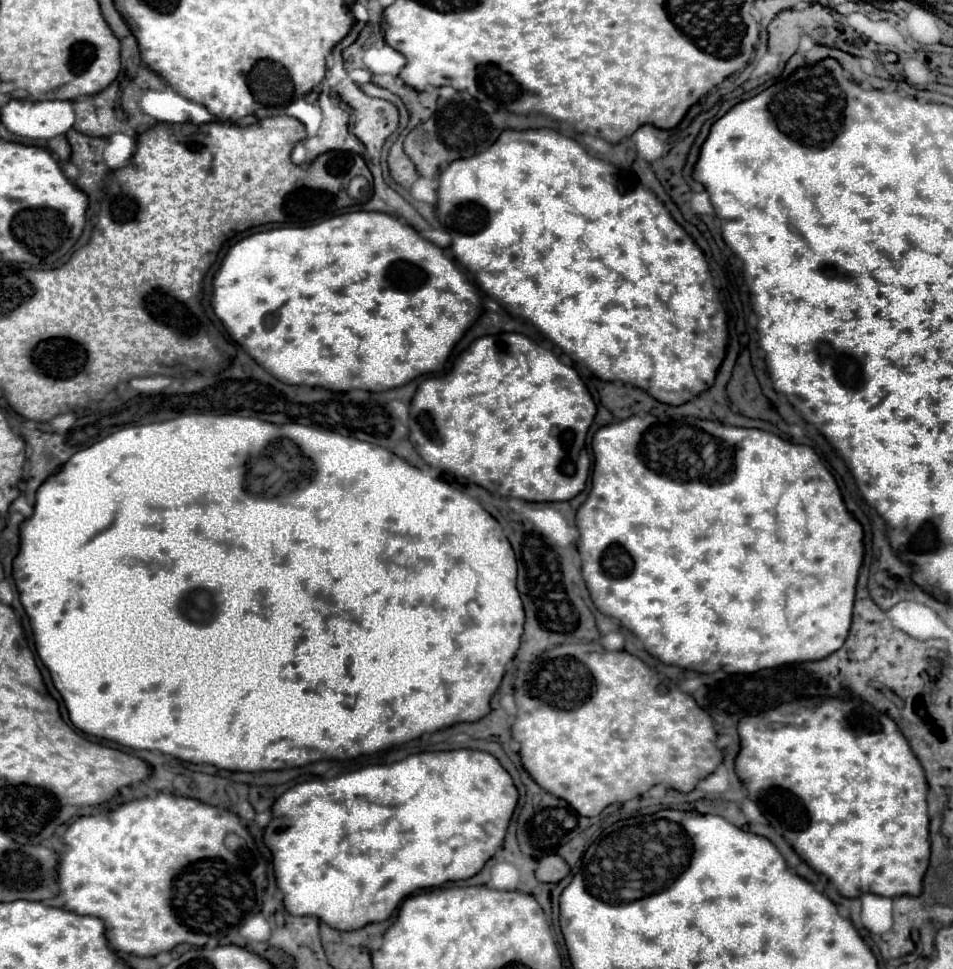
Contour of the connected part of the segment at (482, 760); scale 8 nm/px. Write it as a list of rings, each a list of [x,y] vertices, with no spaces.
[[[473,749],[417,753],[391,765],[371,765],[365,769],[343,773],[335,779],[317,779],[317,781],[295,785],[275,801],[273,821],[265,827],[265,845],[273,853],[277,887],[287,899],[285,909],[291,915],[315,915],[321,921],[325,921],[329,927],[339,929],[339,931],[355,931],[369,923],[385,921],[393,915],[399,903],[407,899],[411,893],[415,893],[417,889],[439,887],[447,881],[461,881],[461,879],[469,879],[477,875],[485,867],[485,863],[503,847],[503,839],[505,839],[509,821],[513,817],[513,811],[517,807],[517,801],[519,801],[519,791],[513,785],[511,775],[501,767],[501,763],[491,753],[473,751]]]

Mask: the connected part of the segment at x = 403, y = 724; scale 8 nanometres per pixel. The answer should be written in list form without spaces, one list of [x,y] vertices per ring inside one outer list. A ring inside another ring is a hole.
[[[183,415],[171,421],[163,423],[151,423],[151,425],[139,425],[139,427],[125,427],[103,441],[75,453],[65,467],[49,477],[37,491],[37,501],[35,501],[35,513],[31,519],[23,521],[21,525],[21,549],[19,555],[13,561],[13,573],[15,573],[15,583],[19,589],[19,599],[31,619],[33,635],[35,635],[35,647],[39,645],[39,657],[45,663],[45,667],[51,671],[51,679],[59,693],[65,699],[69,719],[71,723],[95,737],[115,741],[123,747],[131,749],[149,749],[149,751],[161,751],[167,755],[173,755],[181,761],[189,763],[211,763],[219,769],[229,769],[229,771],[269,771],[269,769],[289,769],[289,767],[301,767],[309,765],[313,761],[321,759],[355,759],[361,755],[377,753],[383,749],[391,749],[391,745],[401,745],[407,741],[413,741],[421,737],[423,733],[435,733],[445,727],[451,727],[455,723],[473,723],[483,719],[491,711],[491,697],[499,689],[501,679],[505,675],[507,663],[515,657],[521,635],[523,635],[523,623],[525,623],[525,611],[523,603],[517,591],[517,559],[513,555],[513,547],[509,539],[505,537],[499,521],[491,517],[473,497],[467,493],[451,487],[449,483],[437,481],[429,475],[425,475],[421,469],[409,465],[395,453],[357,439],[349,439],[343,435],[335,435],[335,431],[327,429],[315,429],[315,427],[305,427],[299,423],[289,423],[289,425],[273,425],[255,417],[239,417],[239,415]],[[207,587],[211,591],[211,597],[215,597],[215,617],[207,623],[193,623],[189,621],[183,611],[181,611],[181,599],[185,593]]]

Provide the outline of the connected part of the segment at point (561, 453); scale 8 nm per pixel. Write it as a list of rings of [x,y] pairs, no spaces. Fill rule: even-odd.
[[[501,333],[501,335],[487,335],[477,339],[471,349],[467,349],[453,365],[451,371],[433,375],[419,385],[413,401],[411,401],[411,419],[409,419],[409,439],[415,445],[417,453],[425,459],[425,463],[429,463],[431,467],[437,467],[441,471],[459,475],[469,479],[471,483],[485,487],[491,493],[497,493],[501,497],[517,497],[523,501],[533,501],[533,503],[557,503],[557,501],[569,501],[575,495],[579,495],[585,489],[587,477],[589,477],[589,467],[591,461],[589,459],[581,459],[581,453],[585,451],[585,437],[587,437],[587,429],[593,423],[593,417],[597,413],[595,401],[591,397],[591,393],[587,391],[585,383],[581,381],[581,377],[577,375],[577,371],[573,367],[563,365],[549,349],[543,349],[541,345],[533,343],[529,337],[519,335],[519,333]]]

